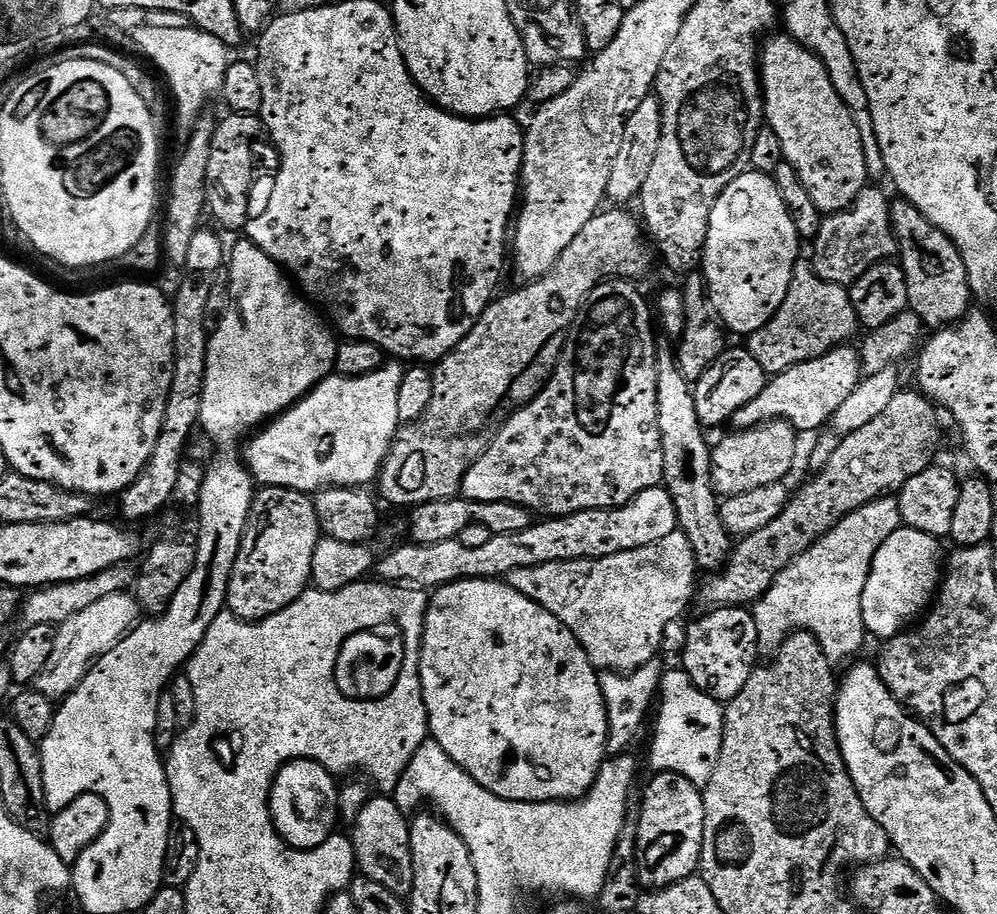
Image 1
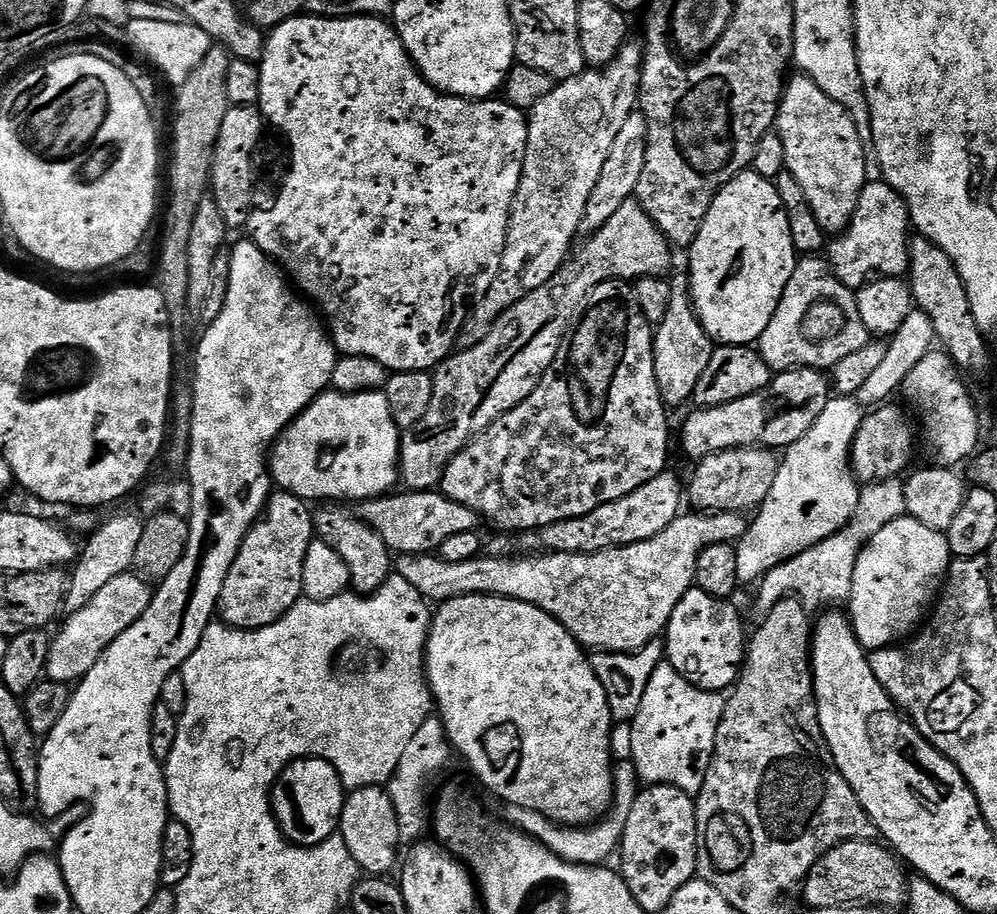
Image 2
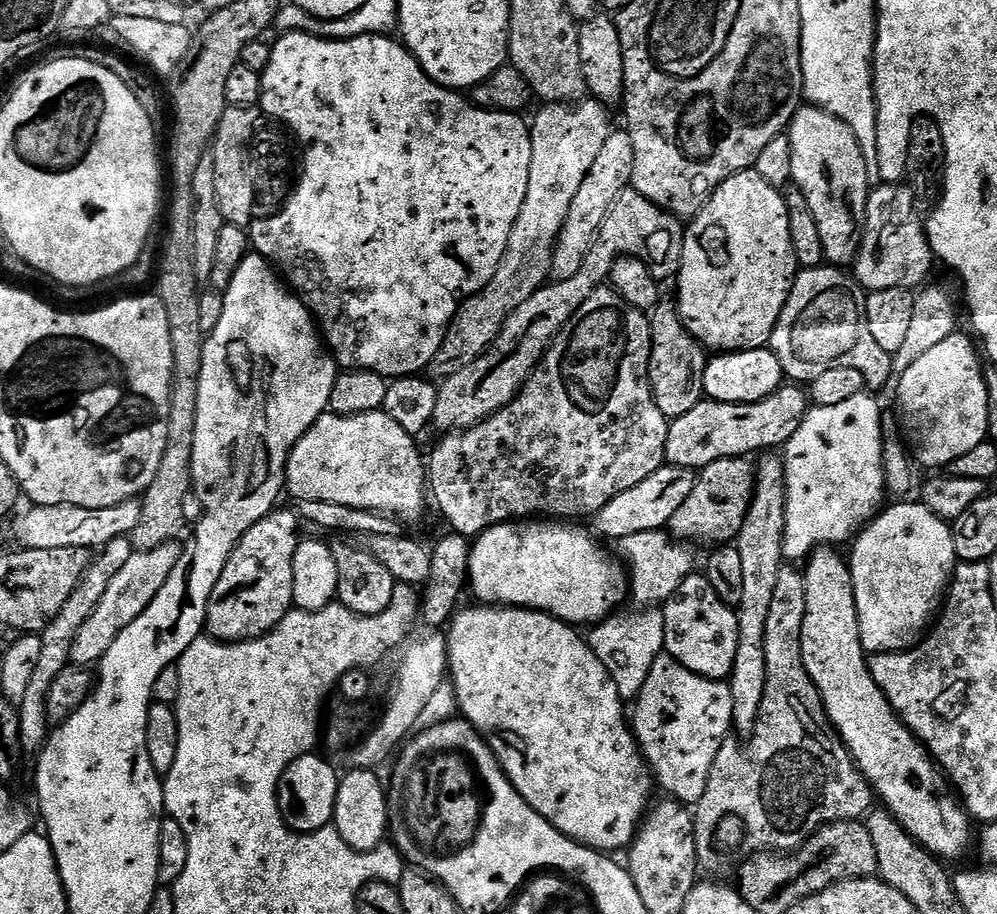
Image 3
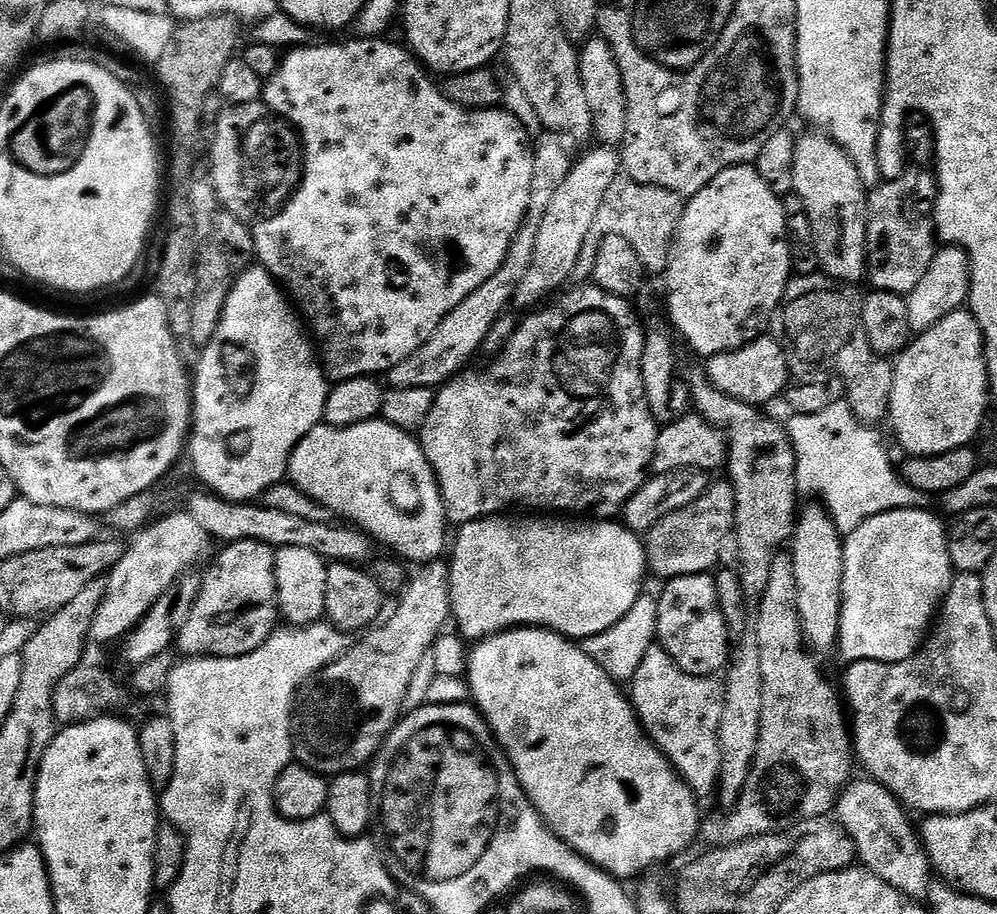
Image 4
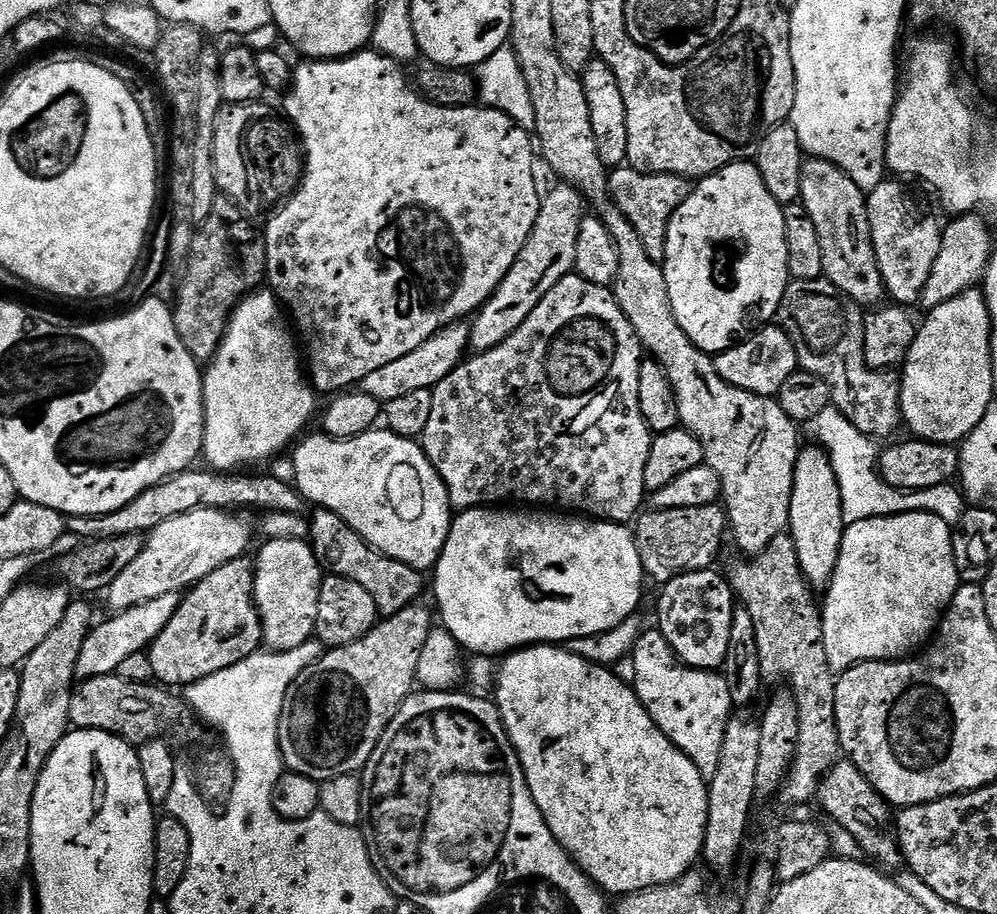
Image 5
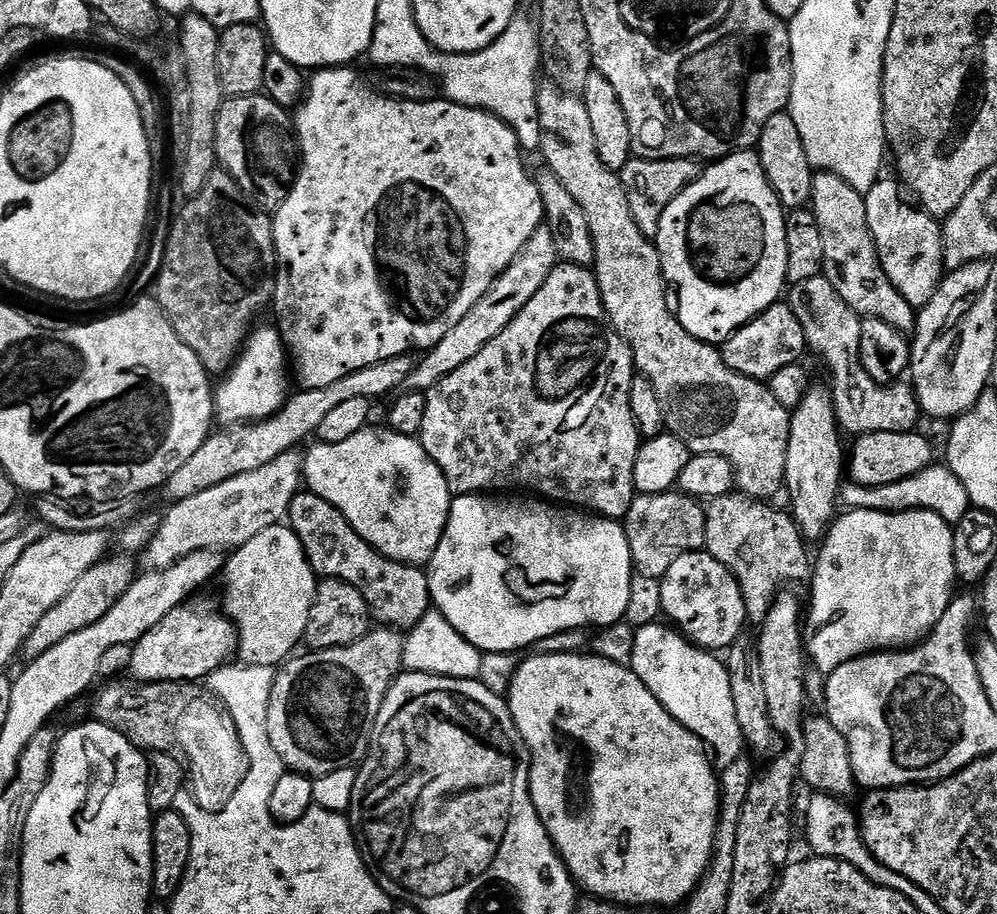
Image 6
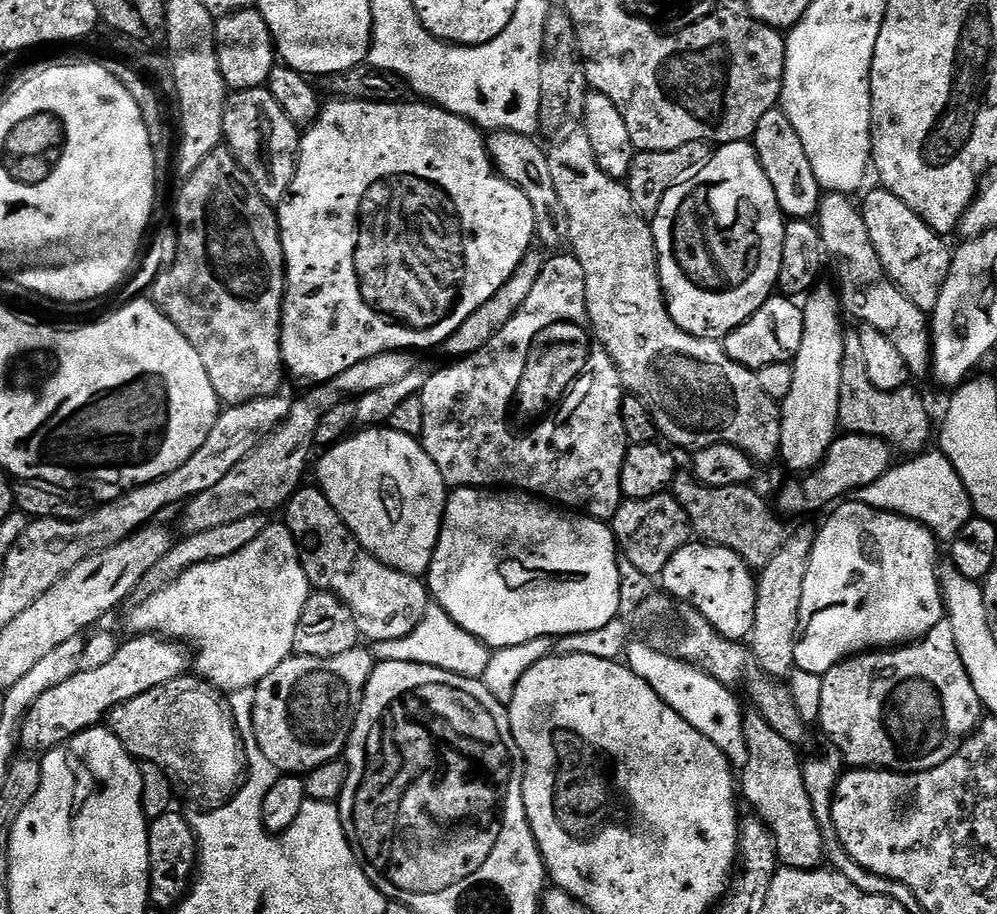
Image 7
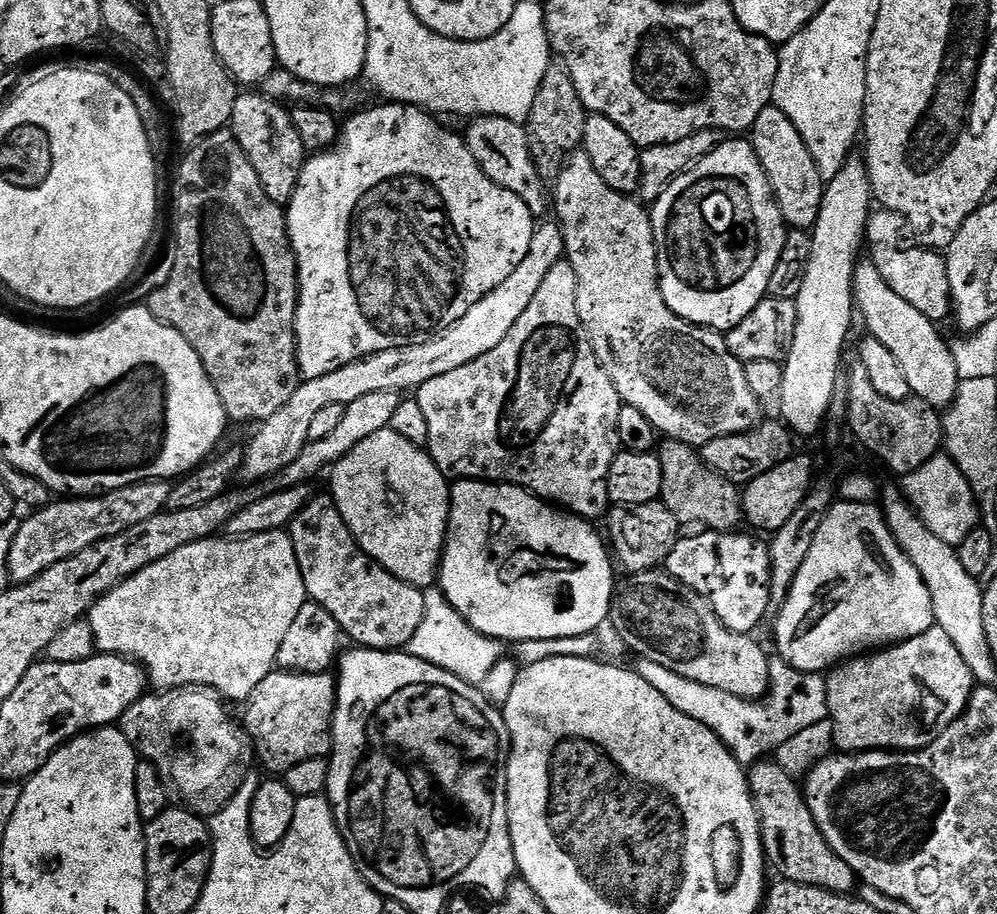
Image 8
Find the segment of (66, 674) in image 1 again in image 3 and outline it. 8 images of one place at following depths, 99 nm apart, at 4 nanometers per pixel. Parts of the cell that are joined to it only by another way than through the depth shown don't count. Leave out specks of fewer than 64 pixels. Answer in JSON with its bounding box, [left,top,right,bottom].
[71,542,182,666]

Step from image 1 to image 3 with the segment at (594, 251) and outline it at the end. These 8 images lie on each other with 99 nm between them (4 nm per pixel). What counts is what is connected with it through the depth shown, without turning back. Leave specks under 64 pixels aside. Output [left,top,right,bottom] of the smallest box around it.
[432,188,685,434]

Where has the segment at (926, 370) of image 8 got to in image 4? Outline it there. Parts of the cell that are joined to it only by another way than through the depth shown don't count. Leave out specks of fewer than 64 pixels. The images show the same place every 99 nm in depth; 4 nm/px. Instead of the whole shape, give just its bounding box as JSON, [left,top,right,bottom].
[794,130,868,285]

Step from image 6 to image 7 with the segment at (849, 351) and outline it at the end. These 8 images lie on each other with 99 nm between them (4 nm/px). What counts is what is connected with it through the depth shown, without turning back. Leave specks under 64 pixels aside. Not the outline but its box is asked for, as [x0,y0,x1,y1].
[840,366,934,454]

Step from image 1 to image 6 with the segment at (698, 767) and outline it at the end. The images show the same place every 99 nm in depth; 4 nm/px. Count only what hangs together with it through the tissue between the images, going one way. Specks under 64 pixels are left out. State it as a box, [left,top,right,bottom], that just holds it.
[631,624,746,770]

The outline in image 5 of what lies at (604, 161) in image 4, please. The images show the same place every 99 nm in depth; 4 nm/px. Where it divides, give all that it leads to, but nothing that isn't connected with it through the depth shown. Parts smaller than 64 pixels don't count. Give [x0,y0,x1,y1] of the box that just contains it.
[470,182,586,353]

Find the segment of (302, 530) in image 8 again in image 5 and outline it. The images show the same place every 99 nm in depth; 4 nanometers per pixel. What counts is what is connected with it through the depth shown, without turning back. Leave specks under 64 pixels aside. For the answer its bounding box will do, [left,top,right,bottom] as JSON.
[308,508,425,618]

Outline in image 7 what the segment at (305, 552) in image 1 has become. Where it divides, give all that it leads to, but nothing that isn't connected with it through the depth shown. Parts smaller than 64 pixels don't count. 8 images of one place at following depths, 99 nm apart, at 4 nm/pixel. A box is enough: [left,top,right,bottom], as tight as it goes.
[19,634,189,750]

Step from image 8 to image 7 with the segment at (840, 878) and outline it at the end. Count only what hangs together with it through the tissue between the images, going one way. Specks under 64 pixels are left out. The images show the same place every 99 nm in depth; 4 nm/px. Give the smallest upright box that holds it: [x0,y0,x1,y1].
[738,710,826,872]

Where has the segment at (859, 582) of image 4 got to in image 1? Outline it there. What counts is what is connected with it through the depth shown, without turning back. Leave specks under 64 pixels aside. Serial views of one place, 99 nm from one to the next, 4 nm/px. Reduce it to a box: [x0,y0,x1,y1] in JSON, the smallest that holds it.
[862,526,942,642]

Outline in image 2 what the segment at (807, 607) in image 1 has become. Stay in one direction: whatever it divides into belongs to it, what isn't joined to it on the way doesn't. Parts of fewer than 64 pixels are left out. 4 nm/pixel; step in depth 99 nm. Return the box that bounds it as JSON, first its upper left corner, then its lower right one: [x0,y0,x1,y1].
[756,479,907,614]

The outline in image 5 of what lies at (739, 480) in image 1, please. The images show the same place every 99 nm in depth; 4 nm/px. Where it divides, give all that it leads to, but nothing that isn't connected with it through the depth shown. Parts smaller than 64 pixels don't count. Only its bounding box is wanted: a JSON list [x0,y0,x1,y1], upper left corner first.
[634,503,726,586]

